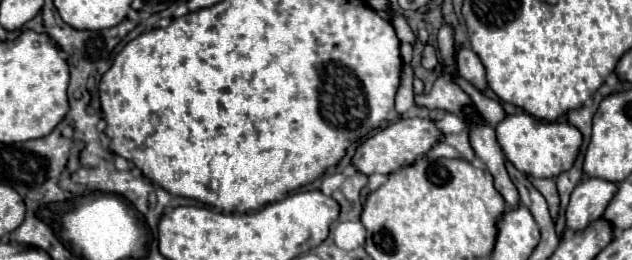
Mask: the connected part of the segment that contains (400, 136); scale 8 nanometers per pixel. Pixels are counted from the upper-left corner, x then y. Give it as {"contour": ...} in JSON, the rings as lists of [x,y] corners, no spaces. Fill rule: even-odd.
{"contour":[[[400,118],[398,122],[378,130],[376,134],[372,134],[370,138],[364,140],[364,144],[360,144],[352,156],[352,166],[360,172],[360,174],[390,174],[410,162],[416,160],[416,156],[428,152],[436,142],[440,140],[440,130],[436,128],[436,124],[430,118]]]}

